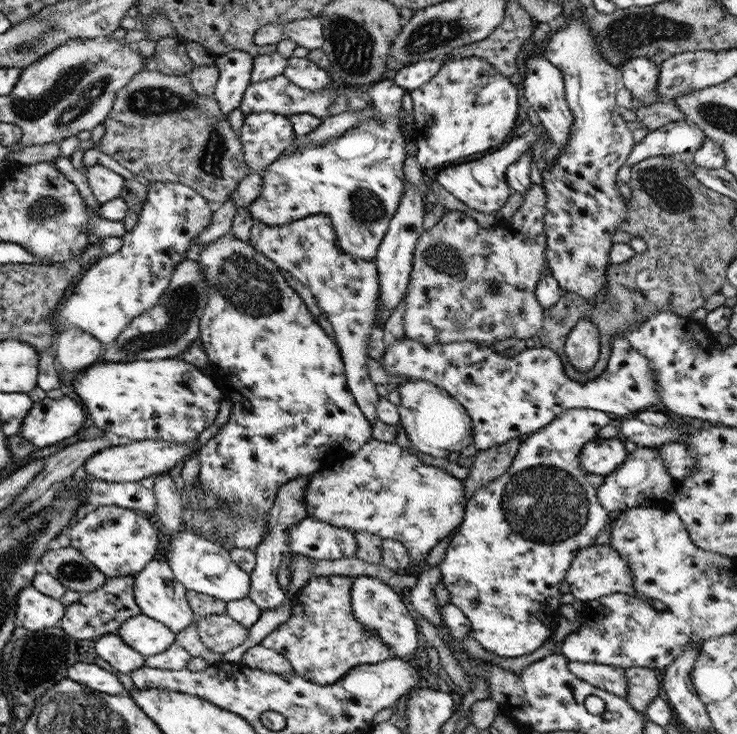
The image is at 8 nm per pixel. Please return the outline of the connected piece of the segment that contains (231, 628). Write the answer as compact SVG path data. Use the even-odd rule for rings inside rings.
M209 615L205 619L197 621L195 630L200 636L200 641L203 646L208 650L209 655L220 656L224 652L229 652L232 648L243 644L247 640L247 627L240 626L235 620L232 620L226 615Z

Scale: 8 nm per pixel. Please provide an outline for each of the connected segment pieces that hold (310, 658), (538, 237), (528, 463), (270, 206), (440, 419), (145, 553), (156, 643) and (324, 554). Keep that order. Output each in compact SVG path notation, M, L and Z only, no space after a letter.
M312 576L308 584L299 589L297 604L292 607L289 619L263 638L260 645L282 654L303 680L320 685L339 681L354 666L389 659L389 645L355 622L350 605L351 587L351 576Z
M532 184L522 194L520 207L514 215L502 220L501 234L493 234L497 229L479 228L471 217L457 210L445 211L433 227L423 230L412 252L406 285L404 336L425 345L467 341L490 346L504 338L536 339L542 327L543 308L537 302L534 290L539 278L551 273L543 254L546 241L543 232L545 207L543 187Z
M572 408L563 410L555 418L551 419L543 428L532 432L530 435L523 436L523 440L519 443L519 448L505 473L501 473L499 477L493 479L491 483L485 484L485 487L473 492L473 495L467 499L465 503L465 516L463 522L459 524L455 535L449 540L449 544L445 550L444 558L438 565L440 572L440 582L444 584L445 590L449 595L449 603L454 604L461 612L464 618L467 618L469 626L471 626L471 635L481 645L481 648L502 656L503 658L515 658L529 654L533 650L537 650L543 642L554 634L555 628L558 626L559 618L561 618L559 607L559 598L561 594L557 591L557 584L564 579L564 574L573 560L573 556L587 548L593 546L597 532L607 525L612 518L598 504L596 498L596 490L586 482L585 472L580 468L578 463L578 452L582 449L585 441L593 439L597 431L606 424L611 423L611 415L590 408Z
M389 76L365 90L367 91L371 101L371 103L369 103L369 107L366 107L365 109L371 109L378 114L378 118L375 119L375 122L373 121L373 116L368 116L368 118L360 120L358 124L352 126L349 130L344 130L343 135L339 135L339 138L337 139L330 139L329 142L323 143L323 145L317 145L317 147L313 147L313 145L305 143L305 145L303 145L301 149L297 149L295 153L282 156L281 158L277 158L277 160L273 161L263 172L259 196L254 198L248 204L249 214L254 222L260 222L261 224L266 224L267 226L272 227L287 224L291 221L297 221L299 218L307 217L312 214L323 213L330 218L336 234L337 243L342 252L346 252L349 256L354 256L355 258L360 258L361 260L372 261L374 259L377 247L382 241L389 221L391 220L393 213L396 211L399 199L402 195L402 180L404 176L401 168L403 168L403 160L405 160L406 154L403 135L401 135L401 131L398 127L398 114L401 112L401 96L403 96L405 90L399 88L399 86L395 86L395 83L393 83L393 80L391 80Z
M414 380L397 385L400 396L397 405L400 421L406 437L412 443L412 450L445 458L450 452L460 451L472 444L471 421L465 409L442 388L434 384Z
M99 506L69 525L66 531L70 547L77 550L106 579L139 572L157 552L158 532L139 512L119 506Z
M143 614L127 618L127 621L117 628L116 636L143 658L153 656L174 643L171 630Z
M305 516L289 531L289 553L311 559L339 560L355 557L353 534Z

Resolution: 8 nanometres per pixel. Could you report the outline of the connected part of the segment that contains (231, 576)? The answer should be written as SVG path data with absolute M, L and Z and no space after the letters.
M184 528L181 533L174 534L165 546L165 563L171 569L175 580L185 590L201 593L223 602L245 598L249 588L249 574L231 563L228 551L217 543L211 543Z

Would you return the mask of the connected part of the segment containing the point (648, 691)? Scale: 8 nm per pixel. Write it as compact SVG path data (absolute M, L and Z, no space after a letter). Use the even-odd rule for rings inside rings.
M631 667L624 669L627 694L626 703L637 712L644 714L650 700L657 697L659 686L653 669L645 667Z

